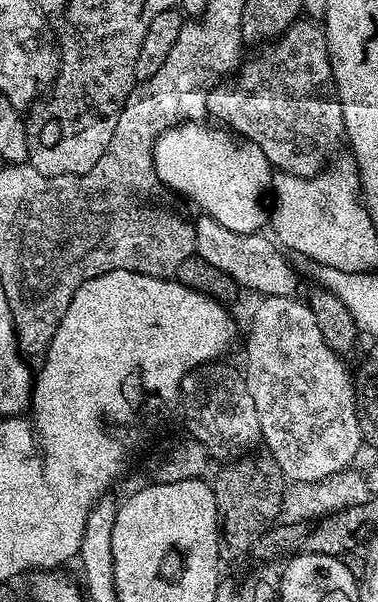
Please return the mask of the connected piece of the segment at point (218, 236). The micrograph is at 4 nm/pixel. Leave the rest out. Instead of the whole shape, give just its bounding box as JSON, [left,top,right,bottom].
[194,214,297,297]

